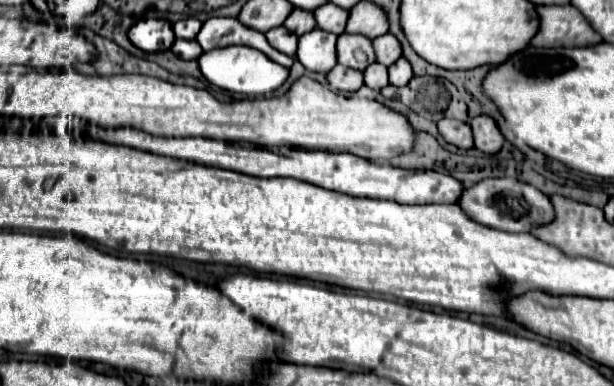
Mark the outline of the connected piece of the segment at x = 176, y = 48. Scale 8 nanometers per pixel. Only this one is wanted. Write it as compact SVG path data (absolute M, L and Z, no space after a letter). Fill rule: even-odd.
M176 40L172 44L172 52L182 60L196 60L204 50L196 40Z

